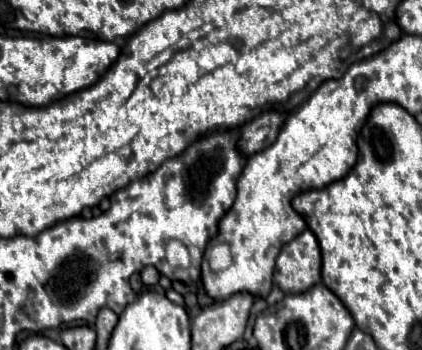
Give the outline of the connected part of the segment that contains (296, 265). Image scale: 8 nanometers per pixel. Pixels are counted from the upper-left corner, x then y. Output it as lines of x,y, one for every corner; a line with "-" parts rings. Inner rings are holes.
309,228
281,248
273,280
285,294
305,292
321,280
319,242

